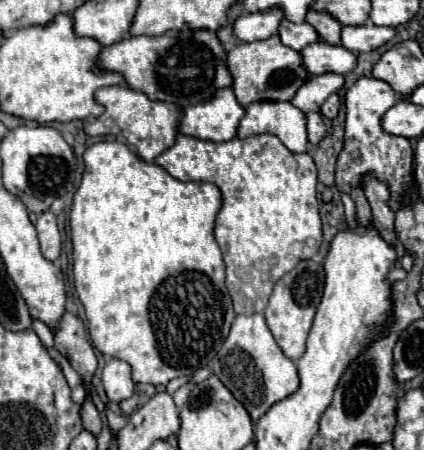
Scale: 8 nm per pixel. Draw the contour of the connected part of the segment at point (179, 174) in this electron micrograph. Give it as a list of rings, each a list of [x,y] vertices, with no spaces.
[[[262,133],[224,143],[178,135],[174,145],[156,157],[156,165],[164,167],[178,181],[208,181],[222,191],[222,207],[216,215],[214,237],[226,263],[226,287],[230,291],[236,315],[262,313],[272,293],[272,285],[300,261],[312,259],[318,253],[322,243],[322,223],[318,215],[318,179],[314,161],[308,153],[288,151],[276,135]]]

